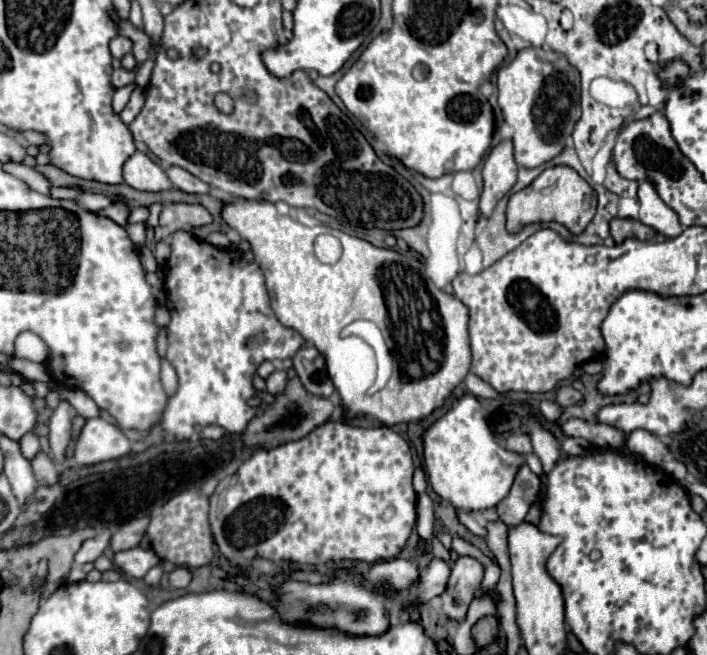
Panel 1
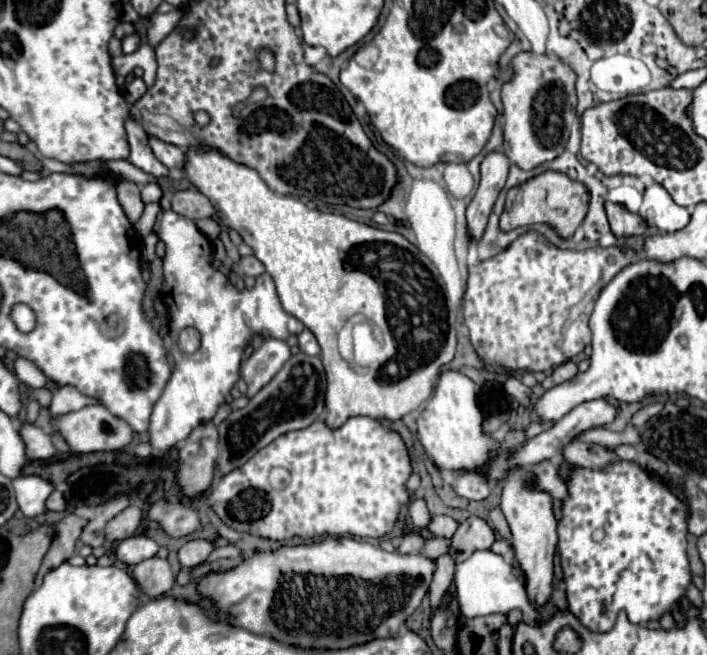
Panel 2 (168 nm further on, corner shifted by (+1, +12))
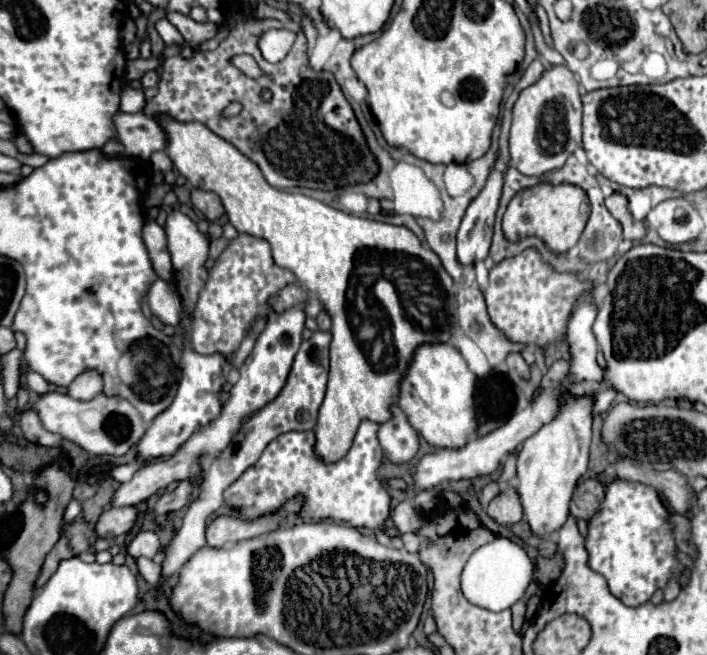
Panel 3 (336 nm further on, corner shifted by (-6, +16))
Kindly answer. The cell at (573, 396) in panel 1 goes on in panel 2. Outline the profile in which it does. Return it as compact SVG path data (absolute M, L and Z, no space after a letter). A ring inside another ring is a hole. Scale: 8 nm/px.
M566 362L566 364L562 364L562 366L554 368L554 370L552 370L552 374L542 382L542 386L544 386L546 390L548 390L548 388L554 388L556 384L562 384L562 382L566 382L566 380L574 378L576 374L578 374L576 364L574 364L574 362Z

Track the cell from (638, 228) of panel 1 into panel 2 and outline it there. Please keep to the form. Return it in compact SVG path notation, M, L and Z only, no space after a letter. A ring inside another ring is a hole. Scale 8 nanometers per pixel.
M606 202L606 214L608 214L608 222L610 222L610 228L616 234L616 238L644 234L646 226L648 226L642 216L638 216L614 202Z

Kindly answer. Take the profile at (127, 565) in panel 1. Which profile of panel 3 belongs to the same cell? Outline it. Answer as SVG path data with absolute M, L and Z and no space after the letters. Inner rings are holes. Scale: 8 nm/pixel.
M139 532L131 544L127 546L127 552L133 556L133 558L139 558L139 556L145 556L145 558L153 558L157 552L161 550L161 542L159 542L159 536L155 532Z

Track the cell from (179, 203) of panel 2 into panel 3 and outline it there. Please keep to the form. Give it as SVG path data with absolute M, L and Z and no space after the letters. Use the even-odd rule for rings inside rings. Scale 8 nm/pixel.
M193 190L191 192L191 202L197 210L201 210L205 214L205 218L209 222L221 218L225 214L223 210L223 204L221 204L221 198L213 192L205 192L205 190Z

